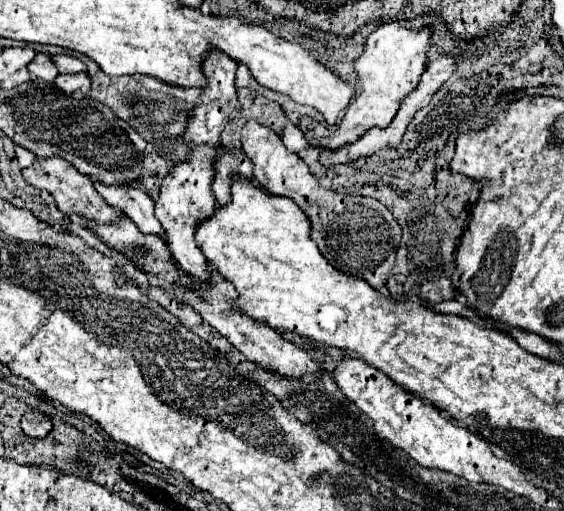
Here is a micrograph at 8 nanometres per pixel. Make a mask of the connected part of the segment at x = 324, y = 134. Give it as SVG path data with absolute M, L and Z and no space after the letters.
M389 22L379 26L365 44L365 52L355 60L355 72L359 74L361 90L355 96L355 100L349 104L339 128L335 126L323 126L311 118L301 118L299 128L305 134L305 140L311 146L323 146L329 150L335 150L343 144L355 142L365 134L369 128L379 126L385 128L395 118L401 98L405 94L413 92L417 88L421 74L427 70L427 50L431 46L431 26L425 26L423 30L409 30L401 26L399 22Z

